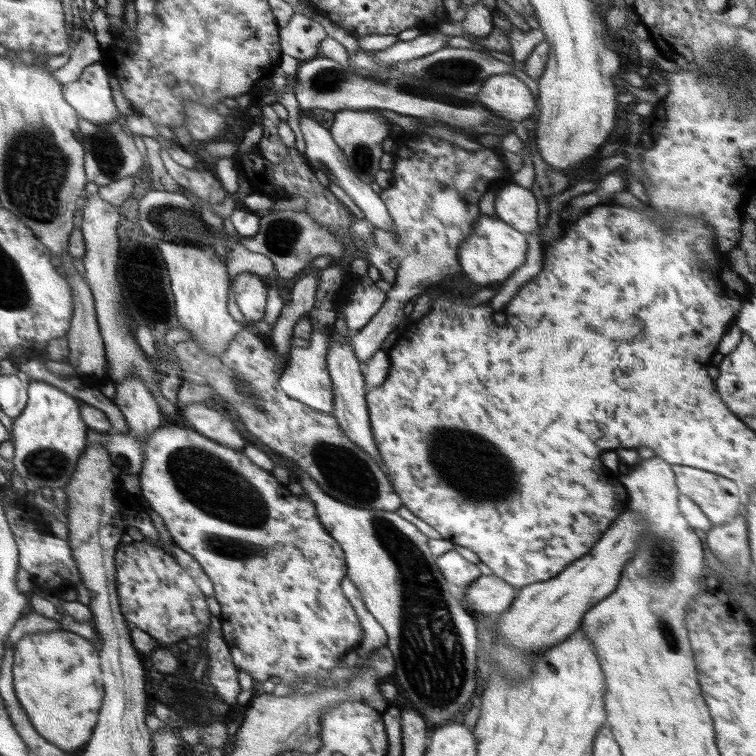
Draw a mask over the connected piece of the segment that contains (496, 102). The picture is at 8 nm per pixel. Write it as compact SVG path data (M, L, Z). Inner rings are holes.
M511 74L486 78L475 96L492 114L510 121L524 120L538 111L535 89Z

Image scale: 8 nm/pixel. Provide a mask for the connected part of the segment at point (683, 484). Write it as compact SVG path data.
M673 465L673 471L679 492L693 500L714 526L742 511L743 494L733 480L693 466Z

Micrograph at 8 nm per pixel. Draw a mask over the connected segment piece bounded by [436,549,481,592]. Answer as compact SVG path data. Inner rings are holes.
M454 549L437 556L436 564L442 576L452 584L456 592L466 590L466 586L481 575L477 564L464 559Z

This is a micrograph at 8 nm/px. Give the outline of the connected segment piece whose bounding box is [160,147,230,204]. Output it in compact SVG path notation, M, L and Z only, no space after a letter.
M164 147L160 151L160 156L166 167L166 172L179 185L188 189L192 194L196 194L201 199L207 200L210 204L221 203L224 198L230 195L224 189L220 180L208 171L201 172L195 168L189 169L174 162Z

